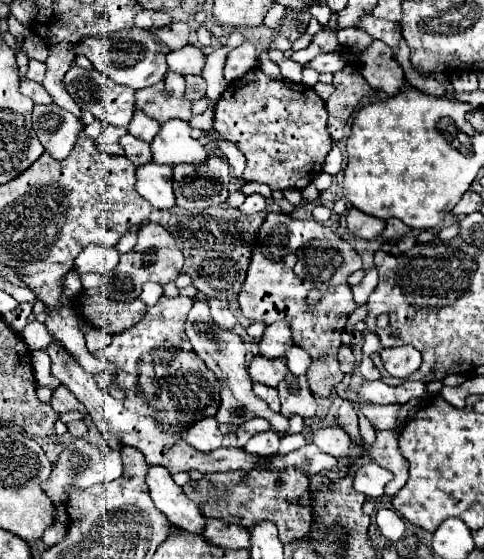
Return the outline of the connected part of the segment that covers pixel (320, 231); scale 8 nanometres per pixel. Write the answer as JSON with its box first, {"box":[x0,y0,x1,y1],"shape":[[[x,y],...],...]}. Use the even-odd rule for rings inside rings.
{"box":[238,212,362,398],"shape":[[[272,212],[272,214],[268,214],[266,222],[262,224],[260,244],[254,246],[254,250],[252,250],[252,262],[248,268],[248,276],[242,286],[242,292],[238,294],[240,310],[248,320],[264,322],[264,324],[272,324],[276,320],[286,320],[292,328],[294,344],[304,348],[306,352],[310,352],[314,362],[322,364],[322,368],[318,372],[312,370],[312,366],[310,366],[310,372],[306,372],[306,378],[310,382],[310,392],[320,398],[328,398],[332,394],[332,390],[336,388],[336,384],[340,384],[344,378],[344,374],[338,366],[336,354],[340,348],[340,334],[344,332],[346,320],[356,310],[356,304],[352,300],[352,290],[348,286],[348,276],[360,268],[362,268],[362,258],[358,256],[358,252],[348,242],[340,240],[324,224],[314,222],[314,220],[294,220],[286,214]],[[310,240],[324,240],[332,246],[338,246],[340,256],[344,258],[344,264],[328,280],[328,284],[334,288],[334,294],[322,296],[320,302],[314,306],[310,306],[306,302],[306,298],[312,290],[312,282],[300,280],[292,270],[296,264],[296,250]]]}

